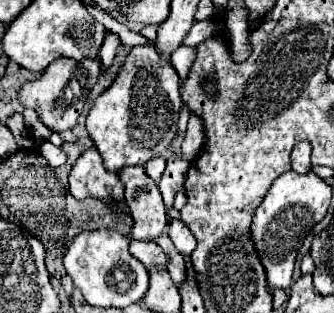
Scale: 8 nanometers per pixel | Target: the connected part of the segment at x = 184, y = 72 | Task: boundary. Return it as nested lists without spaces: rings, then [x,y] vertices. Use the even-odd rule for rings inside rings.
[[[179,47],[171,55],[171,65],[179,73],[179,87],[183,87],[183,81],[189,77],[189,69],[195,59],[195,49],[193,47]]]

